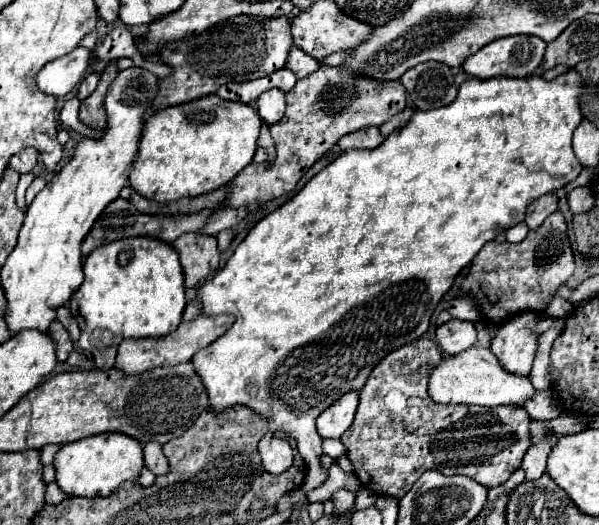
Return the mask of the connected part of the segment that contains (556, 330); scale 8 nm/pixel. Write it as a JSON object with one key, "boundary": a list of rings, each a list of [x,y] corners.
{"boundary":[[[563,324],[553,326],[539,336],[539,348],[537,348],[535,364],[533,364],[531,374],[529,374],[535,390],[551,390],[553,388],[553,380],[549,378],[549,364],[547,362],[549,362],[549,354],[551,354],[551,344],[561,334],[561,328],[563,328]]]}

